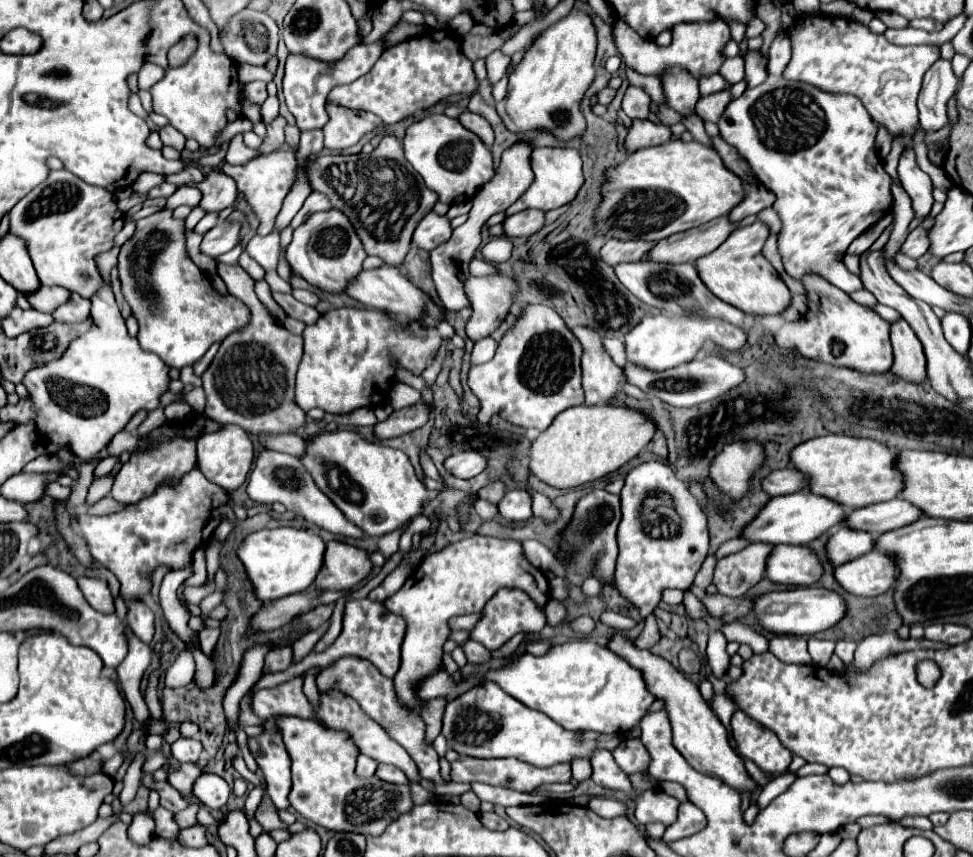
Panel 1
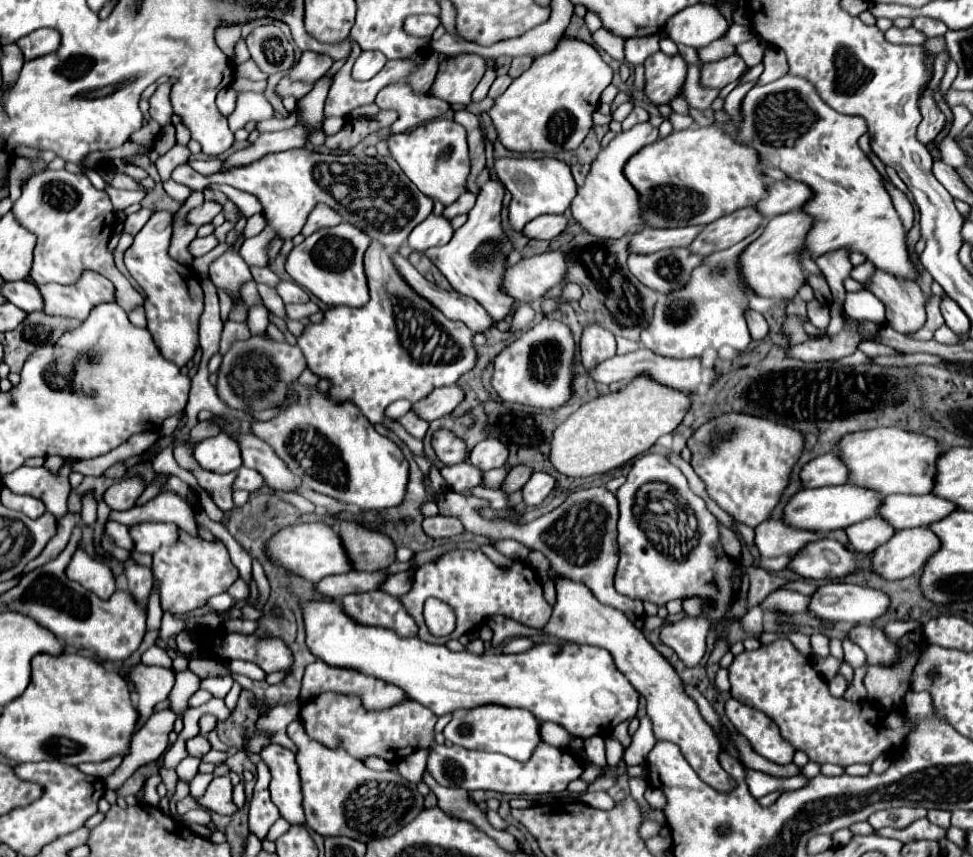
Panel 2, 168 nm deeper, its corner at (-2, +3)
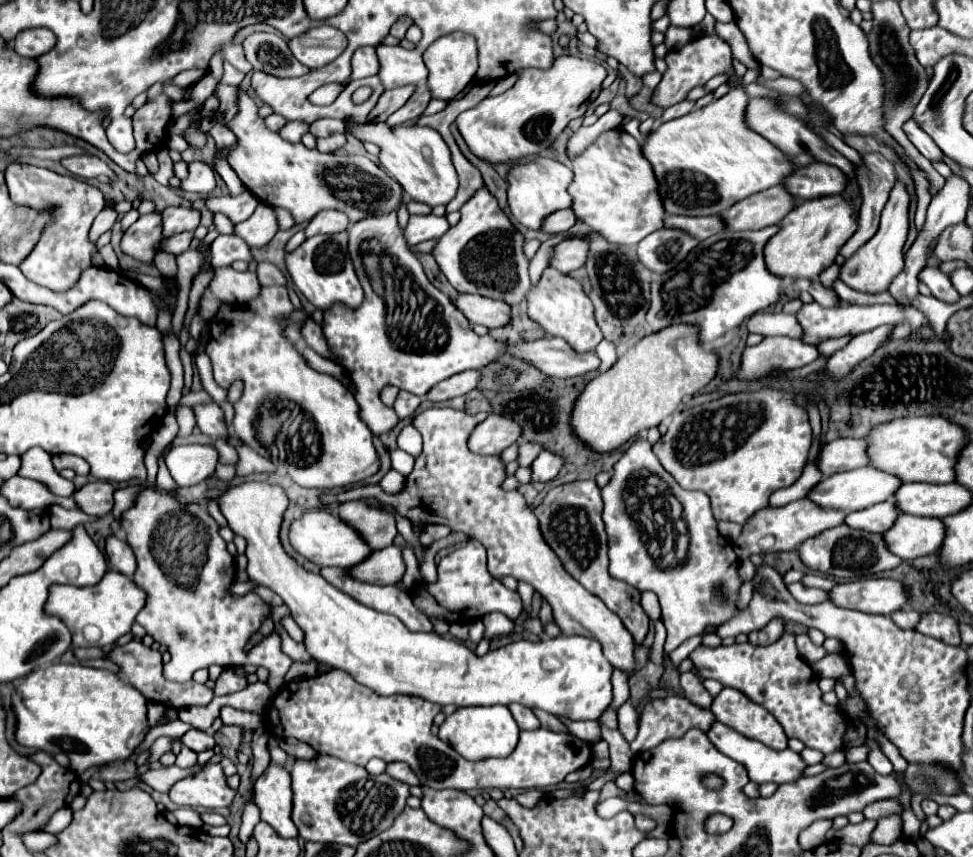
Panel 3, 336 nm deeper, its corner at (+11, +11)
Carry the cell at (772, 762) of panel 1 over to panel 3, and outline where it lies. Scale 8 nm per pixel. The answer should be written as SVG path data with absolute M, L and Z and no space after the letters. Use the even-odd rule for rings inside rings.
M724 687L714 699L710 711L724 725L730 725L738 733L756 739L772 749L786 749L788 737L782 731L782 725L770 715L764 707L750 701L742 691Z

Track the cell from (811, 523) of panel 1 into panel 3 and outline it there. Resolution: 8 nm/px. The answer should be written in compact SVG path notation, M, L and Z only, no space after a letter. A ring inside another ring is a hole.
M868 465L868 467L860 467L860 469L852 469L852 471L844 471L844 473L836 473L836 477L828 477L824 481L820 481L808 495L808 499L812 499L814 503L822 505L822 507L830 507L830 509L842 509L846 513L850 511L860 511L866 509L874 503L880 501L888 501L892 499L892 493L896 493L896 489L902 485L902 481L896 475L888 475L882 473L880 469Z

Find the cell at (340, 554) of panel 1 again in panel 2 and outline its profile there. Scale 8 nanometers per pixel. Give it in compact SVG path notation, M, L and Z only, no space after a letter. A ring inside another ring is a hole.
M343 521L339 537L347 557L351 559L353 571L381 571L395 561L393 541L377 531L369 531L357 523Z

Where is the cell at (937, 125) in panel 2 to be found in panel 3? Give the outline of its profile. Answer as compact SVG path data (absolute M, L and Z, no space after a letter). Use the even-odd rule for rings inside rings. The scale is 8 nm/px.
M910 119L910 121L904 125L904 131L906 131L908 139L916 145L916 149L918 149L924 157L928 157L930 161L944 161L942 149L932 141L932 137L930 137L928 133L924 133L924 131L914 123L914 119Z

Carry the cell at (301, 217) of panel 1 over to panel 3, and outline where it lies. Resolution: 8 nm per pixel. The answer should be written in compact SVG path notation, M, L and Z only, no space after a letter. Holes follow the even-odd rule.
M328 209L328 211L320 211L316 217L312 217L310 225L306 227L306 237L314 237L314 235L334 235L334 233L342 233L348 229L348 217L346 213Z

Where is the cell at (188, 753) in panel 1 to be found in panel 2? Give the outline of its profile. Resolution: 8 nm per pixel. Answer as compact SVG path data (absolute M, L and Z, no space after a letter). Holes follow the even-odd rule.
M197 735L197 737L187 739L187 753L191 757L199 757L201 759L209 749L211 749L211 745L209 745L207 737L203 737L203 735Z

